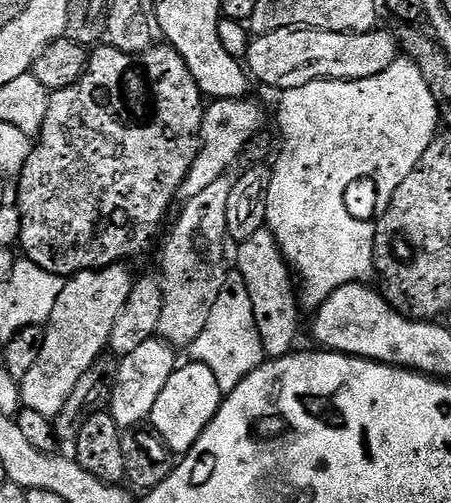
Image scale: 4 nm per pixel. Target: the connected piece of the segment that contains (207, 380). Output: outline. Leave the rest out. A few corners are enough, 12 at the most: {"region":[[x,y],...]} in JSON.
{"region":[[192,360],[163,384],[148,416],[177,456],[223,401],[215,372]]}

